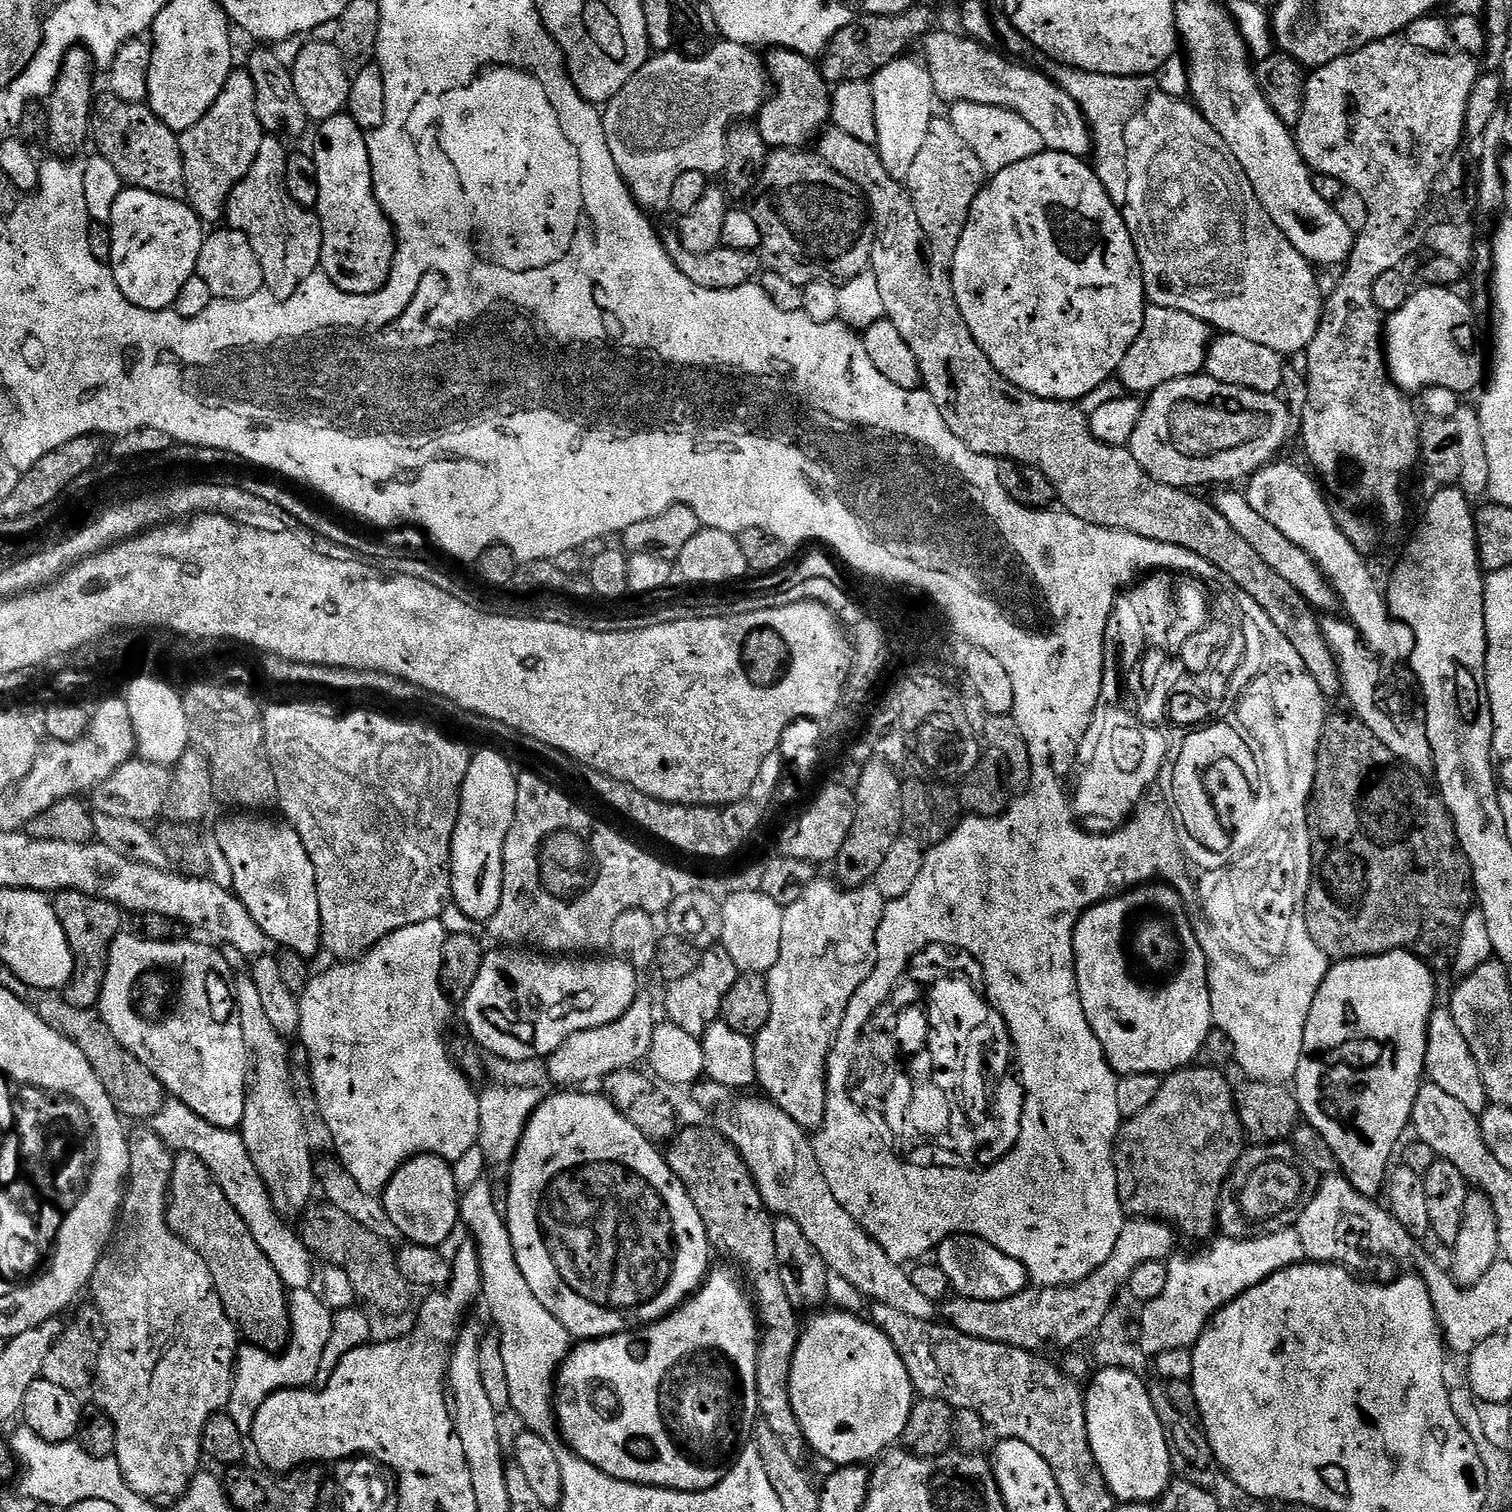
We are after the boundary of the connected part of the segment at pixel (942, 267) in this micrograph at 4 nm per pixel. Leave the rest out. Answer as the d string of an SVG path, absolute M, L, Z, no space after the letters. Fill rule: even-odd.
M932 119L930 130L926 130L926 138L922 141L922 150L918 150L914 157L914 166L910 166L906 187L924 231L933 273L951 273L954 254L958 251L958 242L962 238L972 203L984 189L985 183L986 173L982 162L978 162L978 154L962 142L951 119Z

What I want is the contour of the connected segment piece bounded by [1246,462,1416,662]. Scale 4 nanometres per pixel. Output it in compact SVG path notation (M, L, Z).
M1273 462L1261 468L1255 476L1247 481L1246 495L1249 506L1263 514L1266 522L1270 522L1270 526L1275 526L1294 546L1301 548L1324 571L1324 576L1332 587L1336 589L1339 603L1342 605L1342 612L1344 608L1345 613L1343 612L1343 615L1355 625L1364 643L1374 655L1383 661L1388 660L1390 662L1398 662L1403 656L1404 659L1409 657L1416 645L1413 631L1405 623L1392 618L1388 610L1385 593L1382 591L1381 585L1380 588L1376 585L1376 580L1372 577L1372 572L1368 569L1367 562L1364 561L1367 560L1365 553L1359 552L1342 534L1342 530L1336 524L1333 509L1328 509L1328 504L1324 501L1325 493L1322 491L1321 485L1307 471L1304 473L1298 465L1280 463Z

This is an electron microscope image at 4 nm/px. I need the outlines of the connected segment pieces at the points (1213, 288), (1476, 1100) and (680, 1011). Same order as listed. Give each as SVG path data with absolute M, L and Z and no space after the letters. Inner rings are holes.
M1059 62L1049 63L1049 68L1046 68L1047 75L1051 76L1052 81L1060 88L1066 90L1066 94L1070 94L1070 98L1074 98L1074 102L1078 102L1078 106L1082 110L1084 117L1088 119L1088 126L1092 133L1094 141L1094 167L1096 176L1102 182L1102 186L1106 186L1106 190L1110 194L1112 201L1116 203L1117 210L1123 214L1126 226L1132 235L1132 241L1136 247L1136 253L1140 259L1140 269L1144 275L1144 294L1152 304L1157 304L1163 308L1170 310L1182 310L1186 314L1194 314L1200 320L1207 320L1209 325L1217 333L1227 334L1229 336L1237 336L1238 338L1246 338L1249 342L1258 342L1258 346L1266 346L1270 350L1279 352L1281 357L1288 358L1295 352L1303 353L1308 347L1308 343L1314 338L1314 334L1320 325L1320 313L1322 311L1322 293L1320 291L1320 282L1315 272L1313 265L1309 264L1306 258L1302 258L1302 254L1298 254L1298 250L1294 250L1294 246L1290 246L1290 242L1286 238L1286 234L1282 234L1282 230L1278 230L1278 226L1270 218L1270 214L1266 214L1266 210L1262 206L1262 202L1258 202L1258 194L1254 194L1254 186L1250 186L1250 178L1246 178L1246 174L1242 170L1242 166L1238 162L1238 158L1234 158L1234 154L1230 154L1230 146L1226 146L1226 142L1222 142L1222 134L1218 134L1218 130L1214 130L1214 126L1210 126L1210 122L1206 122L1206 118L1200 113L1200 109L1193 106L1187 99L1179 96L1171 96L1166 94L1158 86L1158 82L1151 75L1147 76L1111 76L1110 74L1094 74L1090 70L1078 70L1077 68L1069 68Z
M1437 1006L1432 1010L1428 1023L1424 1069L1431 1084L1446 1090L1446 1094L1450 1094L1450 1098L1456 1099L1457 1102L1462 1102L1466 1110L1482 1114L1490 1107L1488 1090L1482 1080L1482 1070L1478 1068L1478 1062L1474 1062L1474 1054L1470 1054L1470 1046L1466 1046L1466 1038L1462 1038L1462 1030L1458 1030L1454 1022L1451 1007Z
M723 946L707 949L701 955L698 967L687 978L678 978L667 985L668 993L664 996L667 1023L686 1030L686 1034L703 1037L705 1030L720 1020L722 1002L740 975L738 966L734 966L734 958L730 958Z

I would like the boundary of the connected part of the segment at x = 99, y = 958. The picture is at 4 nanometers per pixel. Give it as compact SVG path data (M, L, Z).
M74 890L55 893L52 909L58 914L58 922L62 922L62 930L74 958L70 982L62 990L64 1000L70 1002L70 1006L78 1006L78 1010L95 1009L100 1003L108 969L108 948L122 932L122 909L109 900L99 900Z

